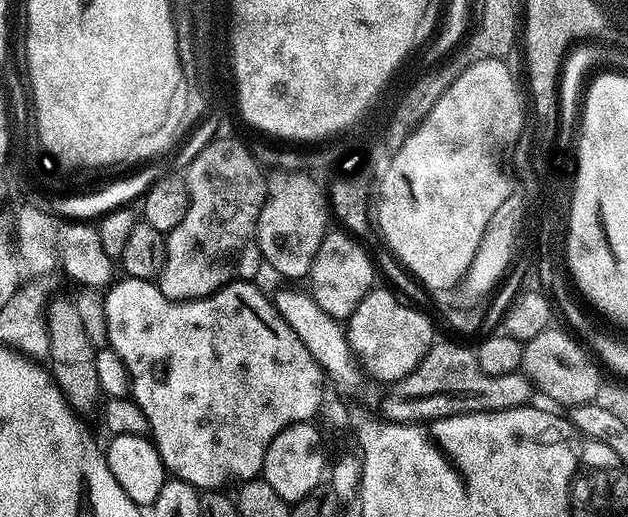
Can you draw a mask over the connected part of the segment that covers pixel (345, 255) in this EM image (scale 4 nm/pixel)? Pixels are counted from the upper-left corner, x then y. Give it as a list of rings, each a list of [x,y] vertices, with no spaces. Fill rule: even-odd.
[[[347,232],[339,233],[325,234],[318,248],[318,256],[314,256],[310,293],[322,312],[337,320],[347,320],[354,308],[358,308],[358,304],[362,304],[362,300],[374,288],[375,282],[372,281],[376,278],[376,270],[372,267],[371,256],[364,251],[365,243]]]

